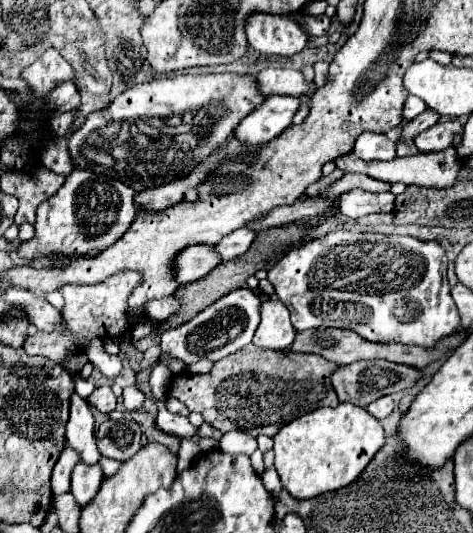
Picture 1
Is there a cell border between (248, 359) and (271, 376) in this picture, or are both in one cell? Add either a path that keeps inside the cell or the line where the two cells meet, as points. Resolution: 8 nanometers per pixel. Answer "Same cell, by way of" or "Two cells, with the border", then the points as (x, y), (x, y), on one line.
Same cell, by way of (260, 365)

